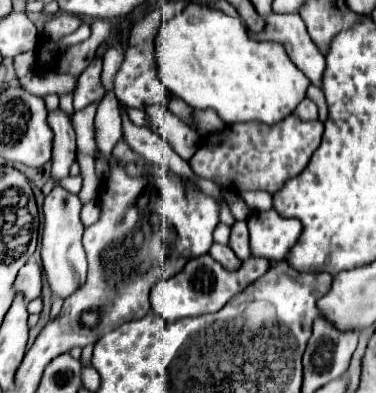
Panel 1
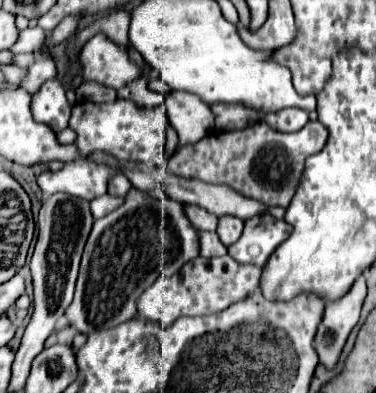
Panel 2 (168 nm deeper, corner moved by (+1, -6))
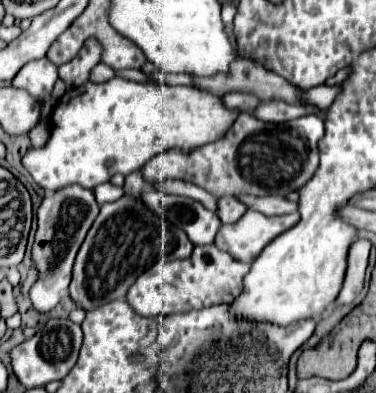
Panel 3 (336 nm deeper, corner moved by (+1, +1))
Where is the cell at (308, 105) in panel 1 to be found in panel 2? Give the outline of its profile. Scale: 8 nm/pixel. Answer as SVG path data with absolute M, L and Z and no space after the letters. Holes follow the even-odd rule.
M283 108L283 112L271 112L271 116L263 116L263 120L279 132L297 132L309 122L309 116L301 108Z

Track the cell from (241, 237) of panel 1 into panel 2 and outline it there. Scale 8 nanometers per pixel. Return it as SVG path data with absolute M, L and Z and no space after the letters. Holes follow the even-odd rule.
M221 216L219 218L219 224L217 224L217 236L219 240L229 246L233 244L243 232L243 220L239 218L233 218L233 216Z

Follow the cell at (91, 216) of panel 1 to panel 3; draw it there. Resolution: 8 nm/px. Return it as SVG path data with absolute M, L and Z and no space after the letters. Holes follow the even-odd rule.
M103 183L103 185L97 185L97 187L93 189L93 193L95 193L95 197L97 197L97 203L103 205L103 203L107 203L107 201L121 199L121 197L125 195L125 189L123 189L123 187L115 187L115 185L111 185L111 183Z

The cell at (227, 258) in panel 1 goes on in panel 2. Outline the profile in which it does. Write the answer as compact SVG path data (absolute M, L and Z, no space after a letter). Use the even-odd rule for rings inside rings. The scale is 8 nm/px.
M197 230L199 232L199 254L205 258L213 258L213 256L225 256L227 248L221 244L219 236L215 232L207 232L207 230Z

